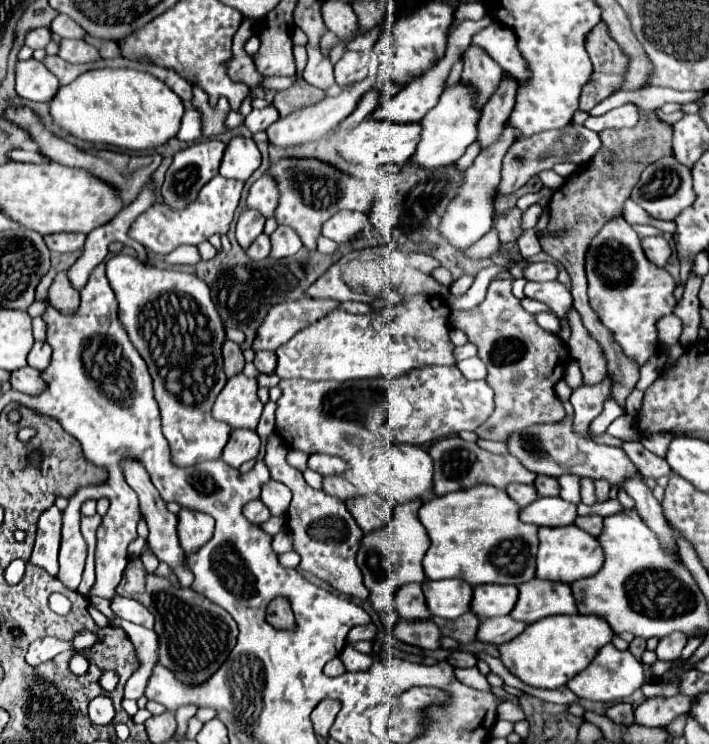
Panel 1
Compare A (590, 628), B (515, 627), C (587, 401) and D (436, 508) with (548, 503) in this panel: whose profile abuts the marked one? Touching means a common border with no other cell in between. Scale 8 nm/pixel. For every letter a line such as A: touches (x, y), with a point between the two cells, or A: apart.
A: apart
B: apart
C: apart
D: touches (526, 522)

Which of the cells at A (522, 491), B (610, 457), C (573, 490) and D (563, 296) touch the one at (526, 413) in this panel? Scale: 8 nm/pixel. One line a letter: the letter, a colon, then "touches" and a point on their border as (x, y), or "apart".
A: apart
B: touches (538, 423)
C: apart
D: touches (561, 338)

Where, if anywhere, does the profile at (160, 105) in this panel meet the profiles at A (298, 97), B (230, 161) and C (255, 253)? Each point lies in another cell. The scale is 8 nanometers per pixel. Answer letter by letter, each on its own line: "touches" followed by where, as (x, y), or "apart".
A: apart
B: apart
C: apart

